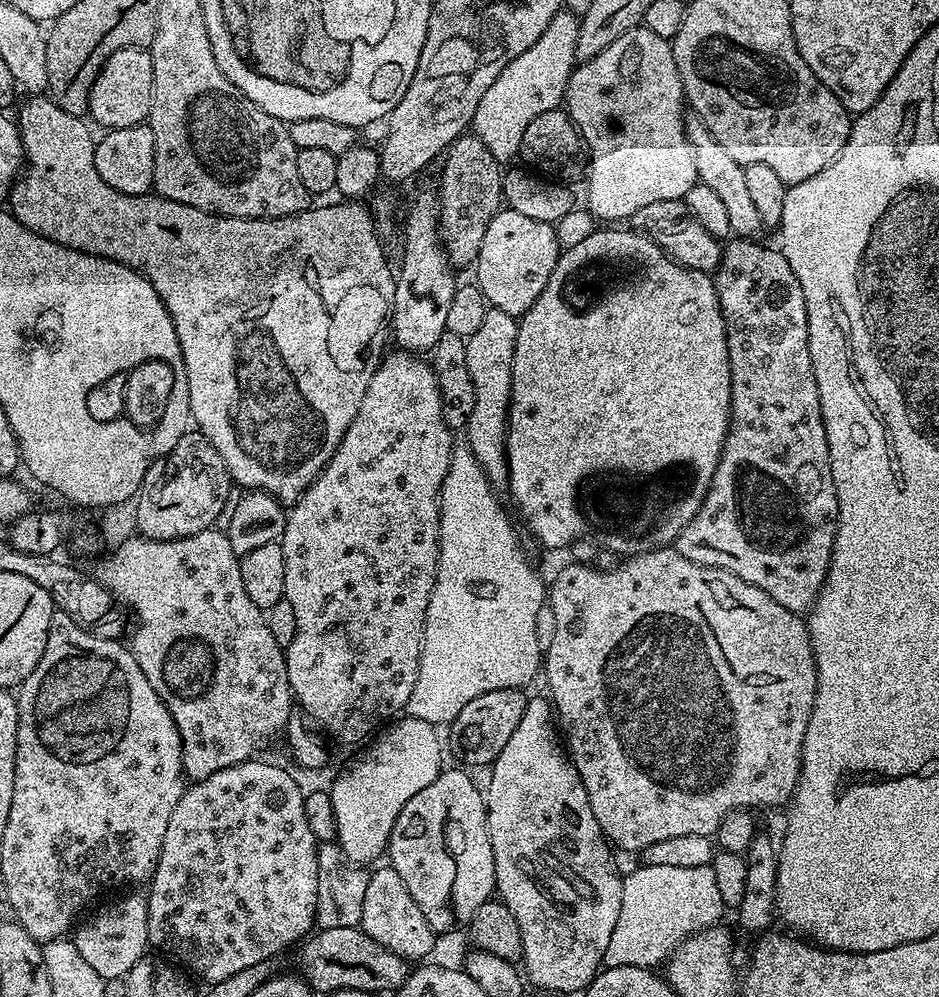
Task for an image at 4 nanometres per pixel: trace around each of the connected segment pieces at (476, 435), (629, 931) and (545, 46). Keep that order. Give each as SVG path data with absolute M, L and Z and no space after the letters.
M489 307L479 329L466 338L466 366L470 366L470 378L474 378L474 411L470 413L466 442L470 450L474 450L474 458L478 458L493 486L504 486L508 482L506 434L512 393L514 342L518 338L517 323L517 317L506 314L506 310Z
M641 863L632 873L624 876L622 910L618 910L618 923L610 943L606 946L604 968L638 966L655 969L689 940L695 932L721 923L726 901L718 890L712 864L706 866L654 866Z
M561 10L542 30L542 38L530 46L530 50L522 50L518 58L514 58L494 78L494 82L482 99L478 109L474 110L471 131L482 142L486 142L486 150L494 154L501 162L516 160L522 146L522 134L538 114L546 114L546 110L554 110L564 104L564 92L568 88L568 79L572 77L572 69L576 67L576 43L580 33L580 20L577 13Z

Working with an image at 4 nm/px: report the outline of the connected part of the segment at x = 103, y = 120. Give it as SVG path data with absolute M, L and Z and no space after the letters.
M123 48L110 54L110 58L102 66L88 95L87 115L93 116L104 130L145 123L150 114L153 90L154 66L151 51L142 48Z

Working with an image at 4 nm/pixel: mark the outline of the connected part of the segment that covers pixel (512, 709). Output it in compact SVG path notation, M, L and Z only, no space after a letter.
M507 688L494 690L487 694L479 695L462 708L458 718L452 721L452 742L457 754L465 761L465 765L487 767L496 760L503 746L509 742L514 730L518 728L525 713L528 696L523 689Z

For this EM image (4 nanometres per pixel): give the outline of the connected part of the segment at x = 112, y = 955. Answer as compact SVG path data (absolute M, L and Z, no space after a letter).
M143 895L124 896L98 909L86 920L74 932L78 954L82 954L83 960L104 980L127 976L131 968L143 960L149 951L148 902Z

